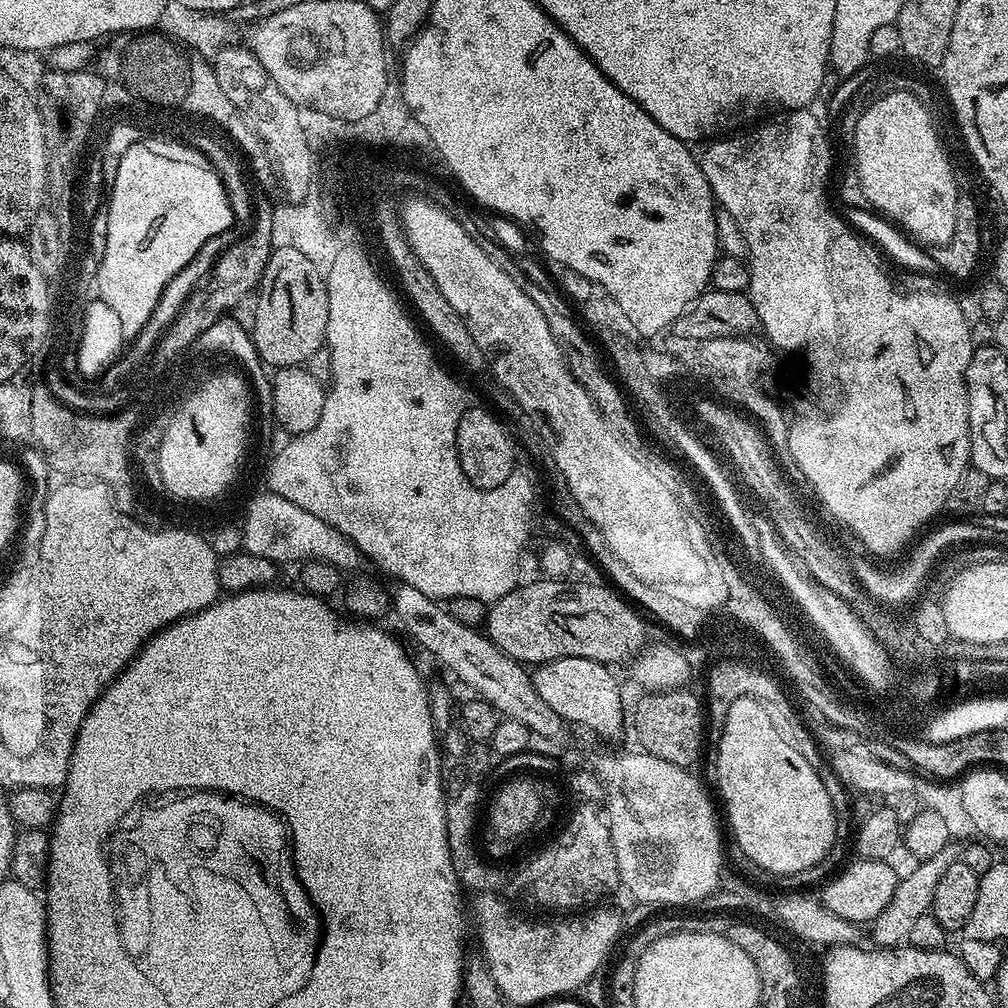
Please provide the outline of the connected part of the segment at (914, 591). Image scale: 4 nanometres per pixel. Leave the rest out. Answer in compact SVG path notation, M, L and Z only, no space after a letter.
M950 522L942 526L937 526L938 525L935 525L934 527L927 529L911 545L909 552L903 557L905 560L890 572L882 572L882 569L877 565L873 565L871 570L868 570L868 575L866 575L866 577L870 578L870 583L865 585L865 587L877 603L890 607L902 606L912 599L915 601L923 593L921 590L934 566L937 564L938 559L940 559L948 550L958 546L960 546L959 548L964 548L979 544L990 544L996 540L995 530L980 524Z

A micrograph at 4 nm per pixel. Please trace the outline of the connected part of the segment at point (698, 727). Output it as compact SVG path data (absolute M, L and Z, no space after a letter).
M687 687L676 688L668 692L649 691L641 695L636 704L636 736L640 739L639 747L649 752L654 758L662 758L662 762L674 762L680 768L688 768L700 756L700 747L706 744L706 708L694 693Z

